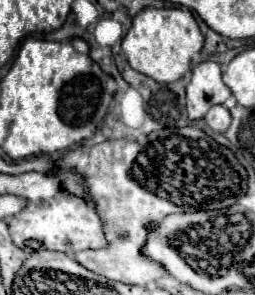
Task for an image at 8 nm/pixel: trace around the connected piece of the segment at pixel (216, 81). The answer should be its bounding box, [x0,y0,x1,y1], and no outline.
[186,61,232,121]

